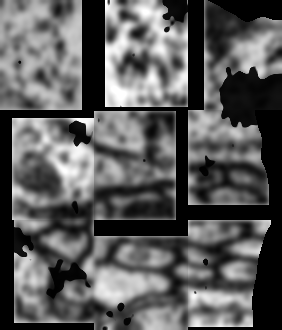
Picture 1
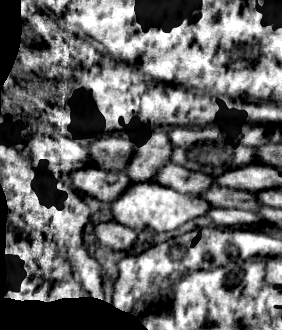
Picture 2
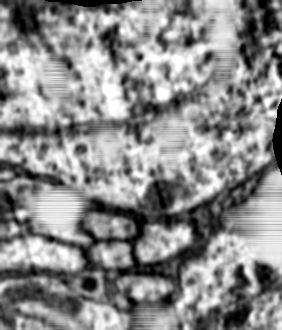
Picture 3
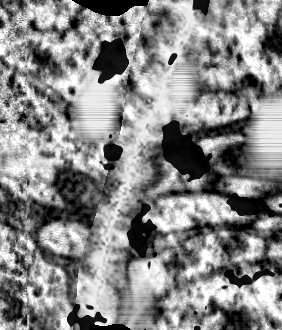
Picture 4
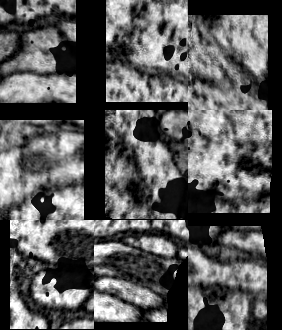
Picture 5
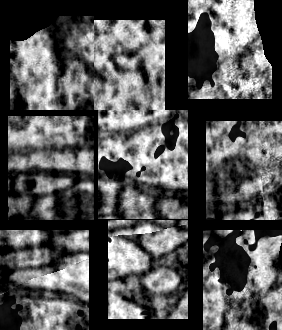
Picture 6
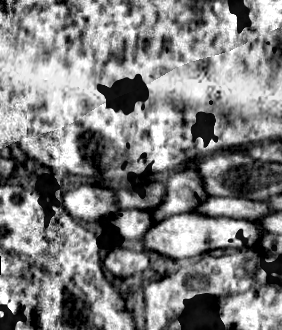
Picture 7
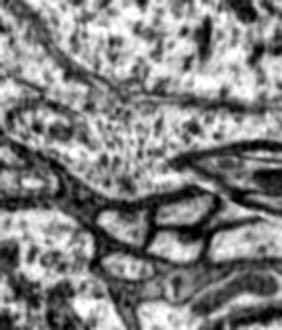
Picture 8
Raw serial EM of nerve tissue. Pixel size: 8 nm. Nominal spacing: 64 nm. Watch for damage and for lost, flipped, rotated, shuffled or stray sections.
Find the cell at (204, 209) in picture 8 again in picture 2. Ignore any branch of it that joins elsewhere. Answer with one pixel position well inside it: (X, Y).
(111, 154)

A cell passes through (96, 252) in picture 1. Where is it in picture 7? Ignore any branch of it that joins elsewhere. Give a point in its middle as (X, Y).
(186, 191)

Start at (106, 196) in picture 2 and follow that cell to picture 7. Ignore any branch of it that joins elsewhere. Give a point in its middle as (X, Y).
(131, 225)

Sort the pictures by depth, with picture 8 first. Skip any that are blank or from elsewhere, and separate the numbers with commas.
8, 3, 5, 4, 7, 6, 1, 2

